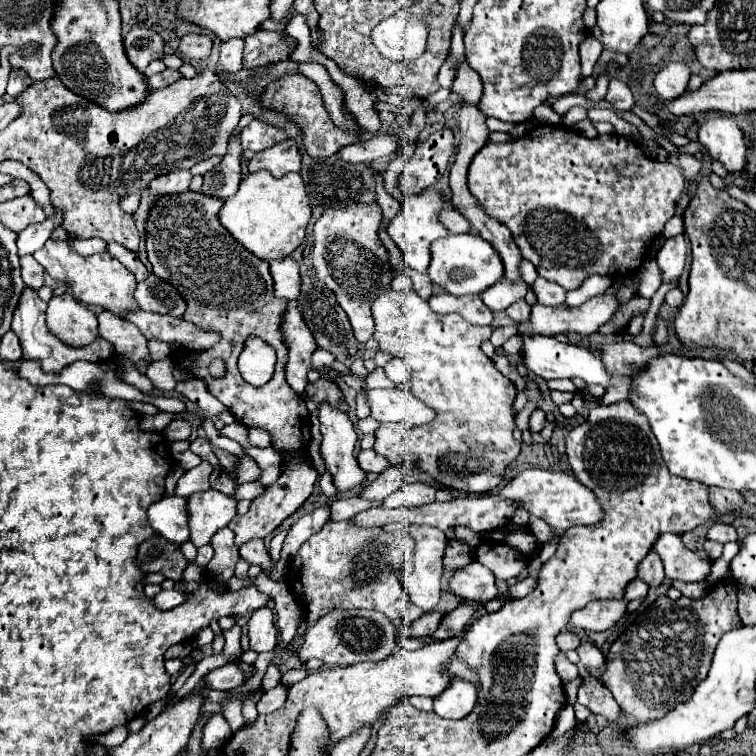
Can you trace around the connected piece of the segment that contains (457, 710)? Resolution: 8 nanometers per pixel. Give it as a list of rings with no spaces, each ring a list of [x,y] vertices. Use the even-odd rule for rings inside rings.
[[[453,677],[447,689],[434,698],[433,710],[443,719],[461,719],[477,703],[477,687],[461,677]]]

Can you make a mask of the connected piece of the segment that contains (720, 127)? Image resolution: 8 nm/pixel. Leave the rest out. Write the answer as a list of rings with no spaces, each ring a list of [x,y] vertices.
[[[709,119],[699,127],[699,143],[707,147],[709,155],[717,161],[721,161],[731,173],[741,173],[745,167],[747,157],[747,145],[743,139],[743,131],[733,119]]]

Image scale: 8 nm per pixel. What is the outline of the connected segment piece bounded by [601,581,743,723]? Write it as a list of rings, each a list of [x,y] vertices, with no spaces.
[[[729,581],[725,589],[717,591],[719,587],[713,587],[705,597],[701,599],[689,599],[679,597],[671,601],[669,597],[659,597],[655,603],[651,603],[639,617],[619,635],[619,639],[609,649],[609,663],[601,677],[601,681],[607,685],[607,689],[613,693],[615,701],[619,703],[621,711],[635,721],[651,721],[663,717],[667,711],[671,711],[677,703],[687,701],[693,695],[693,689],[701,679],[707,677],[715,645],[723,637],[723,633],[743,625],[737,615],[737,585]]]

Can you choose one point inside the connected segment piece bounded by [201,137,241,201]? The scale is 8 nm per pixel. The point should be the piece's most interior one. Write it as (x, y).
(222, 182)

